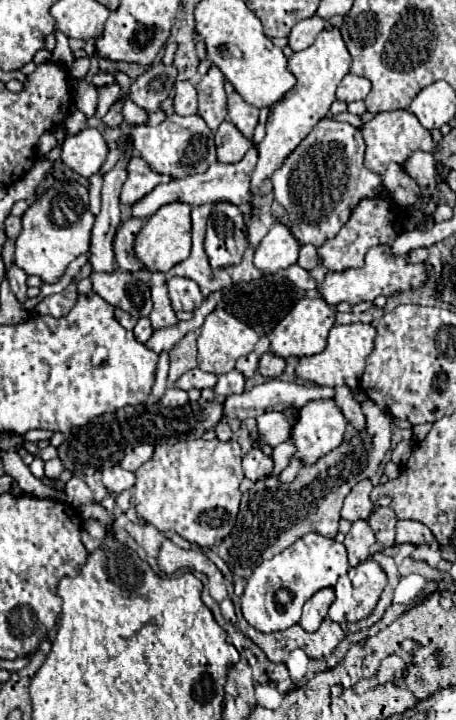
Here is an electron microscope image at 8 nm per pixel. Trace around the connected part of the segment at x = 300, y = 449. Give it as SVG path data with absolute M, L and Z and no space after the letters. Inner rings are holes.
M311 400L301 408L291 432L291 440L297 446L295 458L303 464L317 462L343 442L345 428L347 420L335 400Z

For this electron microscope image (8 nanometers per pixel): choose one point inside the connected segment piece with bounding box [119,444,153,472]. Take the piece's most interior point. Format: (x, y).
(135, 458)

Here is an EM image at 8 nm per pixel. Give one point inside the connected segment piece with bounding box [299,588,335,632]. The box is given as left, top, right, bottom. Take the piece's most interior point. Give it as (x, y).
(314, 612)

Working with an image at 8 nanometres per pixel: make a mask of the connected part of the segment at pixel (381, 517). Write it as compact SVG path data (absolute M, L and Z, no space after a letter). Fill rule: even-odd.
M377 508L369 520L369 526L375 532L375 538L381 546L391 548L395 546L395 524L397 524L397 516L391 508Z

